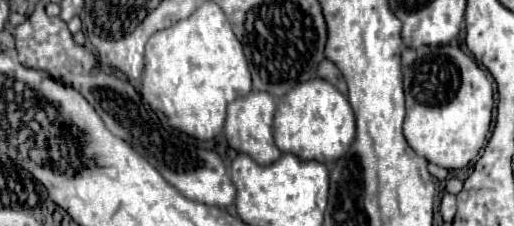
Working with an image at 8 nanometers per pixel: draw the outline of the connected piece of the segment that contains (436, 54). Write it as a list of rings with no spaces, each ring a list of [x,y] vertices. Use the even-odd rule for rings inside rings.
[[[458,45],[422,47],[412,67],[404,69],[406,119],[404,135],[410,147],[444,169],[466,167],[486,145],[491,133],[493,79]]]

